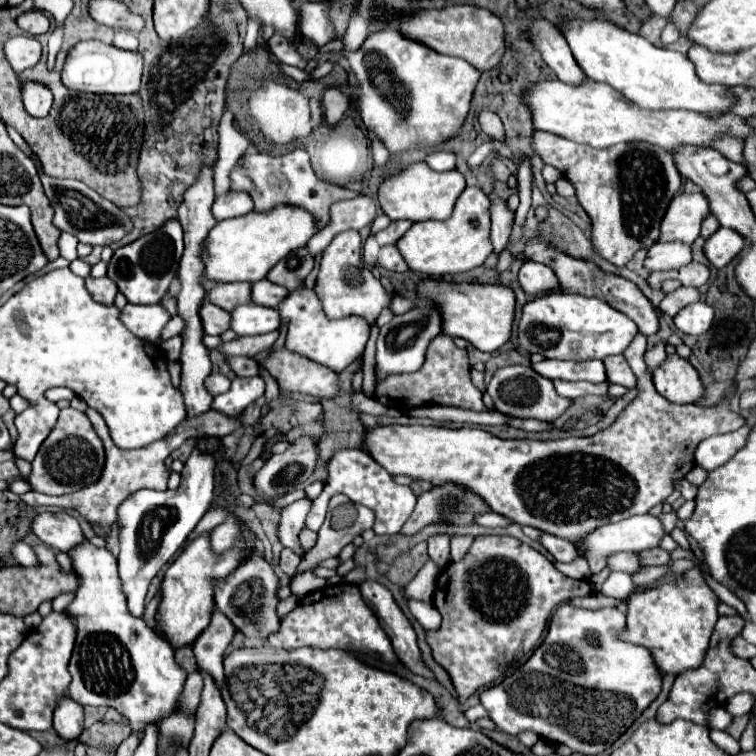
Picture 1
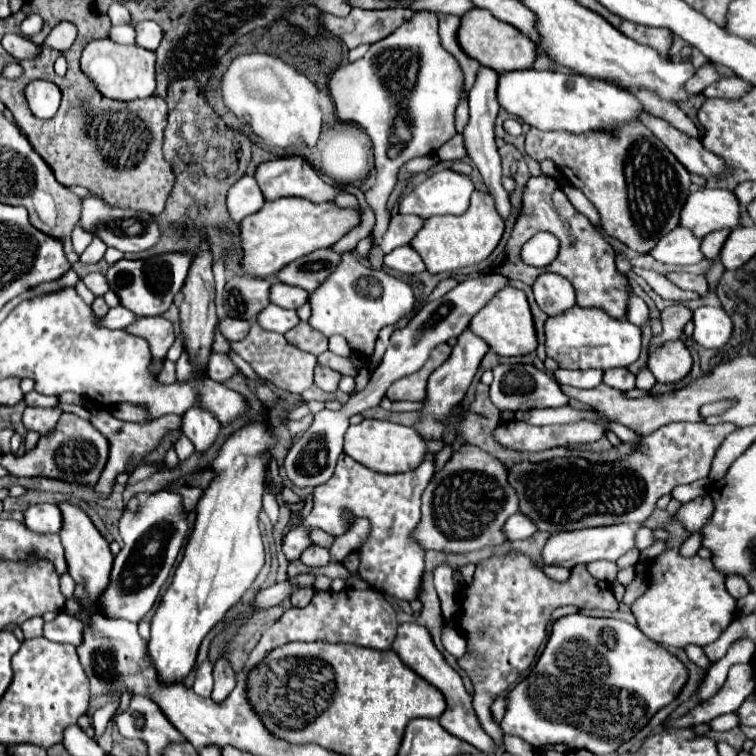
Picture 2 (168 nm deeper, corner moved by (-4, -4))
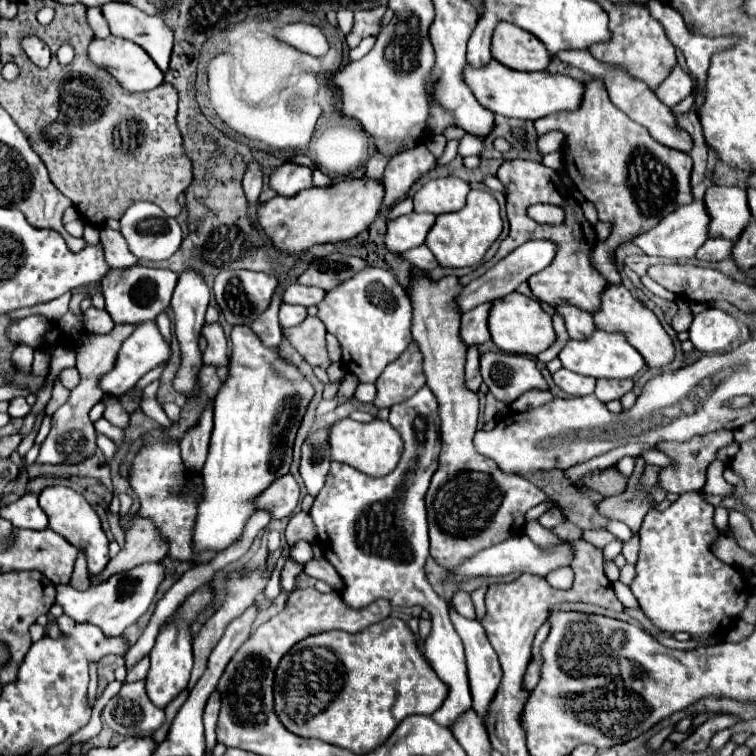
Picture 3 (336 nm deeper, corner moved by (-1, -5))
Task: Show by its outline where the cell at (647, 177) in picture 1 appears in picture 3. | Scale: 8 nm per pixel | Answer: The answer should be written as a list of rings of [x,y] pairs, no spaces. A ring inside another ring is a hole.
[[[589,80],[583,82],[583,104],[579,104],[579,112],[559,112],[559,116],[547,116],[543,120],[535,122],[537,134],[543,136],[547,130],[563,130],[565,142],[563,142],[563,170],[571,176],[575,188],[595,204],[599,212],[599,220],[611,222],[613,232],[607,240],[597,240],[595,250],[591,254],[591,263],[611,284],[621,283],[621,276],[613,262],[611,255],[617,250],[619,244],[627,242],[629,238],[647,232],[659,224],[663,216],[673,212],[677,206],[689,204],[693,200],[691,194],[691,156],[673,148],[667,148],[651,138],[647,128],[633,122],[625,112],[613,106],[613,102],[607,96],[605,84],[601,80]]]

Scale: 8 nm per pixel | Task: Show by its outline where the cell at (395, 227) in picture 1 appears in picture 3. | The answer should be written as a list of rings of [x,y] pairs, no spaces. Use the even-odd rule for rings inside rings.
[[[405,214],[399,216],[395,220],[389,222],[387,226],[387,238],[385,238],[385,246],[391,252],[405,252],[409,248],[421,246],[431,230],[431,226],[435,224],[437,216],[431,214]]]

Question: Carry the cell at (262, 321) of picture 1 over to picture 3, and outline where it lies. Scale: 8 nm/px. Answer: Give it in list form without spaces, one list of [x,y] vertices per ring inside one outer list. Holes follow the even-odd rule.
[[[281,304],[279,310],[279,320],[283,328],[291,328],[301,324],[307,318],[307,308],[305,306],[297,306],[297,304]]]

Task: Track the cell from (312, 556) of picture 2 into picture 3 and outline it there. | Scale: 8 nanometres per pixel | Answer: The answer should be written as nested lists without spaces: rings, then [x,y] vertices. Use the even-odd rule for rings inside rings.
[[[325,558],[307,562],[305,564],[305,574],[311,576],[311,578],[315,578],[315,580],[321,580],[321,582],[329,584],[335,592],[341,592],[343,590],[343,580],[339,578],[339,574],[335,572],[335,568]]]

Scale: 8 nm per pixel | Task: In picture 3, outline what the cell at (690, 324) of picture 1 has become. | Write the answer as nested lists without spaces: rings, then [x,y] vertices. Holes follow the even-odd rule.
[[[707,308],[703,312],[699,312],[689,328],[689,340],[693,342],[693,346],[699,350],[699,352],[719,352],[719,350],[725,350],[739,334],[740,330],[747,326],[737,326],[740,320],[729,316],[727,312],[719,310],[719,308]]]

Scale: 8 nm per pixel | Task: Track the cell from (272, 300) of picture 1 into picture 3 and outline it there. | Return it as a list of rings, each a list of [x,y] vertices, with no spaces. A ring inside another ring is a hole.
[[[291,284],[283,296],[283,302],[301,304],[301,306],[317,306],[319,300],[323,300],[323,296],[325,296],[325,290],[321,290],[321,288]]]

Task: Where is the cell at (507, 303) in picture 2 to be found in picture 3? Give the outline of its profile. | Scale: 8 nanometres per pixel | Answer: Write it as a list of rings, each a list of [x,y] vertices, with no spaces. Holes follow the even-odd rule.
[[[511,292],[505,298],[499,298],[493,302],[493,308],[489,314],[489,332],[501,352],[529,354],[529,356],[537,356],[539,352],[547,350],[549,346],[555,344],[555,338],[557,338],[551,316],[539,306],[535,298],[529,298],[519,292]]]

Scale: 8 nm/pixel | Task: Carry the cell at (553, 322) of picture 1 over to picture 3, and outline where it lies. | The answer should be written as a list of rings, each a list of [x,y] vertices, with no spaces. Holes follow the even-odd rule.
[[[595,330],[593,338],[589,340],[569,340],[563,350],[559,352],[559,360],[563,362],[563,368],[583,374],[583,376],[593,376],[593,378],[633,378],[643,366],[645,360],[627,344],[623,334],[609,334],[603,330]]]

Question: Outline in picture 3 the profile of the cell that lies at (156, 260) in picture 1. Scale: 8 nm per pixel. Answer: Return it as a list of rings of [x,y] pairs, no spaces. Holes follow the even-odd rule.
[[[131,266],[121,268],[117,272],[109,272],[103,280],[103,296],[105,296],[105,310],[113,318],[115,324],[141,324],[147,320],[155,320],[157,314],[169,308],[171,292],[175,290],[177,274],[171,270],[157,270],[145,266]]]

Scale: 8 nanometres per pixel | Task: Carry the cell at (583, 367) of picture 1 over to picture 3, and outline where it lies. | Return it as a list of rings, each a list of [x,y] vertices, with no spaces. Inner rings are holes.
[[[557,370],[553,374],[553,382],[567,394],[573,394],[573,396],[587,396],[595,390],[595,378],[587,378],[587,376],[581,376],[581,374],[575,374],[571,370]]]

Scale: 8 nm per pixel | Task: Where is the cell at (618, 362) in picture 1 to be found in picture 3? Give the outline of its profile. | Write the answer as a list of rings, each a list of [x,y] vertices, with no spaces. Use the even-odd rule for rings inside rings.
[[[597,380],[595,396],[601,402],[611,402],[619,400],[623,394],[627,394],[633,388],[633,380]]]

